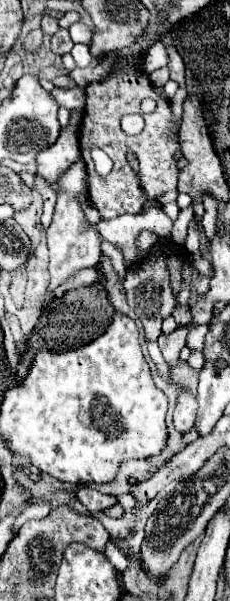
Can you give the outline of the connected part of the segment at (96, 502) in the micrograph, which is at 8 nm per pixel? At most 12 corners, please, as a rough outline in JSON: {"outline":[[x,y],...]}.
{"outline":[[79,487],[77,499],[89,513],[115,505],[113,495]]}

